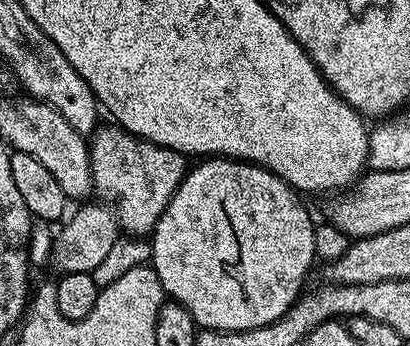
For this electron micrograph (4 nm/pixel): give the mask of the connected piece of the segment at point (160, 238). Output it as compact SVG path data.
M215 156L205 157L197 162L200 163L197 166L193 165L185 174L182 184L174 192L170 204L166 204L155 230L150 235L150 265L155 270L165 295L171 301L182 304L186 308L186 312L190 312L190 316L194 316L197 327L206 330L253 330L259 326L270 324L281 318L300 298L305 289L304 277L307 276L312 262L317 261L314 246L316 227L314 219L312 220L311 216L308 215L307 208L304 207L303 200L305 201L305 199L288 183L281 180L277 174L261 166L256 166L252 162L237 162L234 158Z

